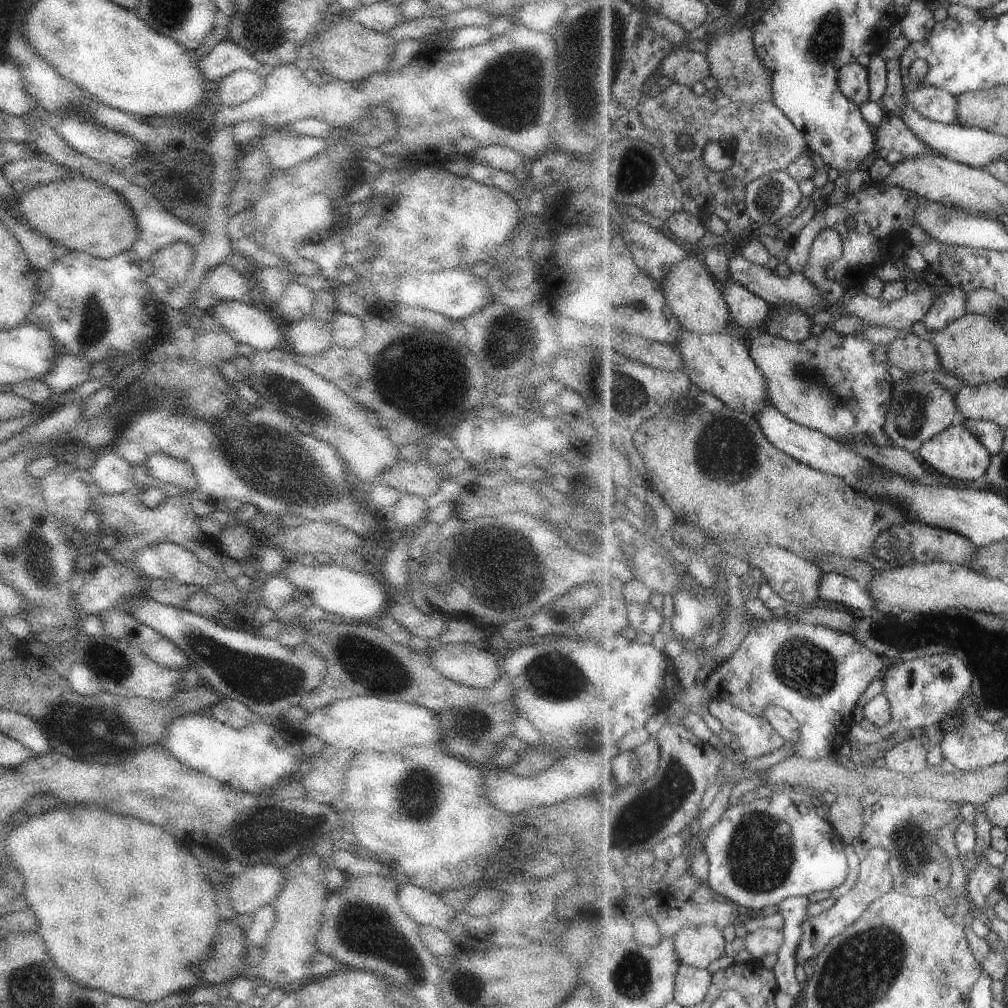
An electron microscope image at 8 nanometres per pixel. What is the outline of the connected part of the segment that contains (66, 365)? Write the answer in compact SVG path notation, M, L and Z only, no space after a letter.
M81 355L57 356L55 368L44 379L51 393L62 395L89 381L93 364Z

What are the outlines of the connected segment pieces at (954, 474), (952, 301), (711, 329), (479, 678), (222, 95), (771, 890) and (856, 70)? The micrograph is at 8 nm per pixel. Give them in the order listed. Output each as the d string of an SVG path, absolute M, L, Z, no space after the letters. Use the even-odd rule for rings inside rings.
M961 415L951 428L938 434L932 441L926 442L919 452L922 459L940 474L958 480L968 480L968 482L976 482L976 480L982 480L983 482L985 475L990 471L993 455L983 444L978 434L967 425L966 420L968 418Z
M948 284L946 294L938 296L935 306L924 320L928 331L940 333L967 314L968 293Z
M698 257L686 258L662 282L664 295L683 328L699 334L722 333L732 322L731 307L725 295L720 294L717 280L708 272L710 270Z
M469 643L441 644L432 664L454 683L483 690L493 686L502 672L494 654Z
M239 69L214 88L224 107L238 107L259 94L264 89L265 80L266 76L263 74Z
M803 787L775 788L772 796L752 803L730 806L721 820L708 830L705 852L711 861L707 886L720 897L727 897L744 907L762 909L780 905L791 897L810 896L828 890L836 892L848 880L846 845L832 824L818 816L812 803L813 793Z
M860 62L845 65L840 70L839 86L844 95L855 104L864 107L871 102L871 76L869 68Z

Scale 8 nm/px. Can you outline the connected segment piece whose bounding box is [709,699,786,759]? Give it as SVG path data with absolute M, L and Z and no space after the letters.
M715 699L709 707L725 728L738 738L741 759L762 758L780 750L786 740L762 715L756 715L730 700Z

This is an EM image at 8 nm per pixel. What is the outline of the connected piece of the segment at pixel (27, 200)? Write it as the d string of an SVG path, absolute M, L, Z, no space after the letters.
M80 173L68 174L60 182L56 180L48 185L32 188L24 194L19 208L26 220L30 218L34 231L46 235L54 244L61 244L67 250L81 251L100 259L110 259L125 251L131 251L139 238L139 224L127 200L116 189L81 176Z

